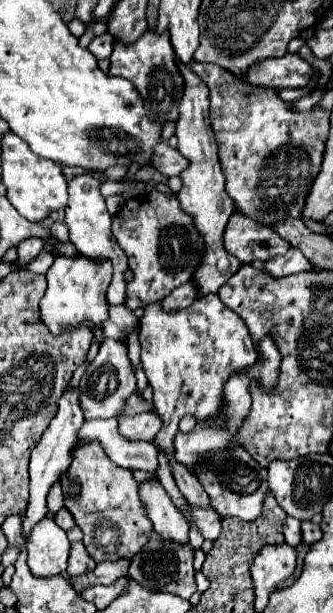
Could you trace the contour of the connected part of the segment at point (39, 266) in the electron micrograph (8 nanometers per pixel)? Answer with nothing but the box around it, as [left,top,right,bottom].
[22,251,55,274]

